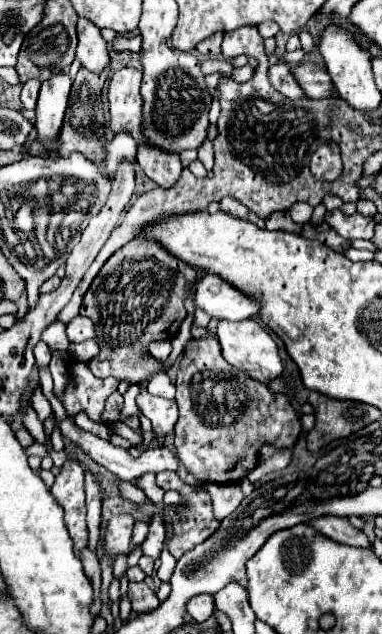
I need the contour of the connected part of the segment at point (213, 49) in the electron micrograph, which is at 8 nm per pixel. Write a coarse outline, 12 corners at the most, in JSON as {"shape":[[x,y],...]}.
{"shape":[[223,33],[211,37],[197,43],[197,53],[209,59],[221,55]]}

